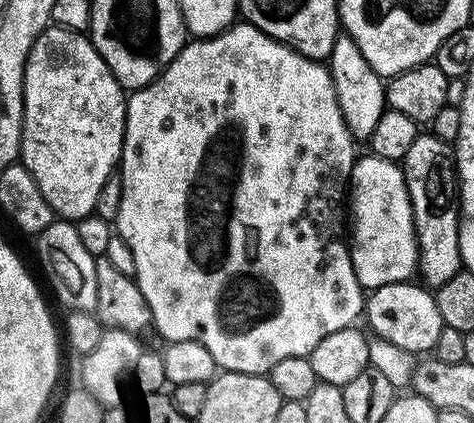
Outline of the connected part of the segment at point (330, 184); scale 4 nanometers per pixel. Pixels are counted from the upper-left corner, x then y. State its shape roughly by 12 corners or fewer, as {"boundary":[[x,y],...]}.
{"boundary":[[246,20],[127,98],[114,225],[233,374],[365,310],[331,71]]}

